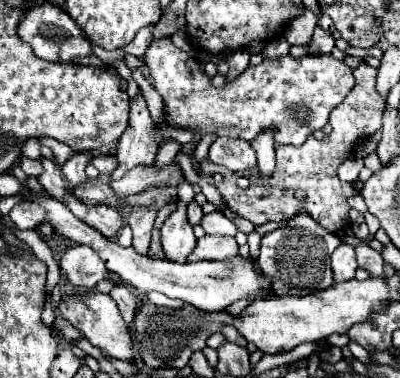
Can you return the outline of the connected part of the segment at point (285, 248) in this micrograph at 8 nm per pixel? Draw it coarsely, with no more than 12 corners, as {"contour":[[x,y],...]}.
{"contour":[[307,211],[301,227],[261,239],[273,293],[309,295],[333,281],[341,243]]}

